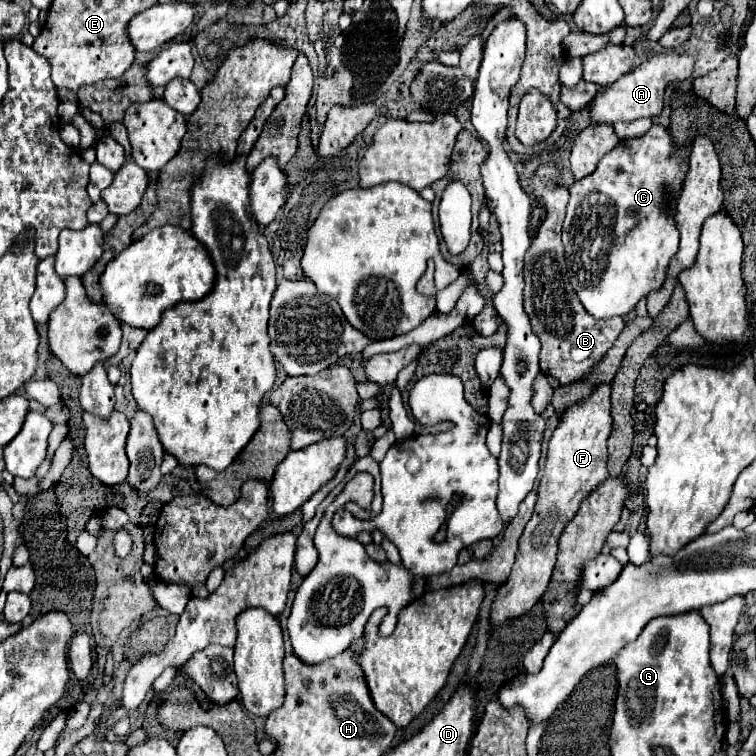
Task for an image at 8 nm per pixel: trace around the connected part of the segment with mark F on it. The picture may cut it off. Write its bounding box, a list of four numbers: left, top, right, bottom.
[491,384,611,626]

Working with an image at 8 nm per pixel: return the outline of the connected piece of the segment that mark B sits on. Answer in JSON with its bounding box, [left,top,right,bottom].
[525,164,625,386]

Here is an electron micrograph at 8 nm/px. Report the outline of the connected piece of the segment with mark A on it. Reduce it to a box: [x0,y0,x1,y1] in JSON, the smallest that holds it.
[591,52,695,124]

